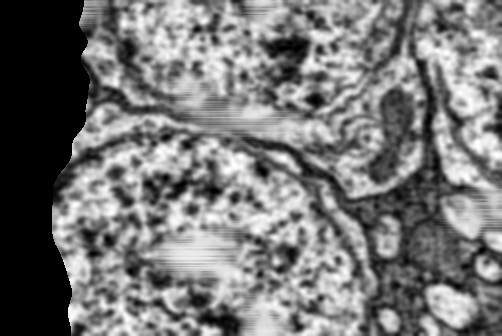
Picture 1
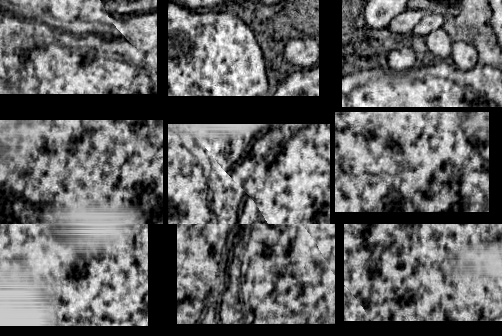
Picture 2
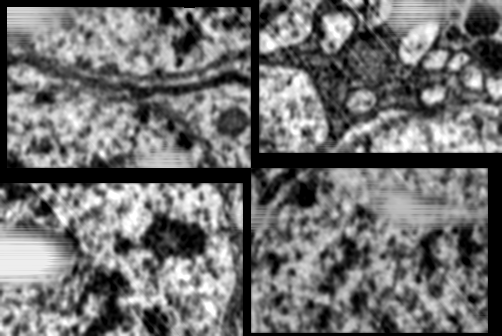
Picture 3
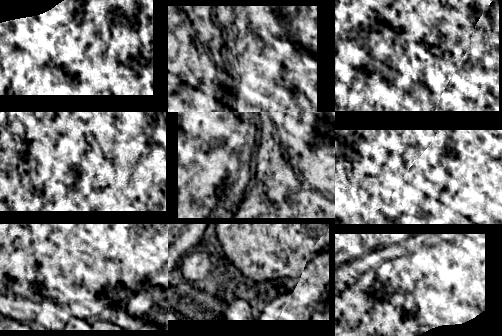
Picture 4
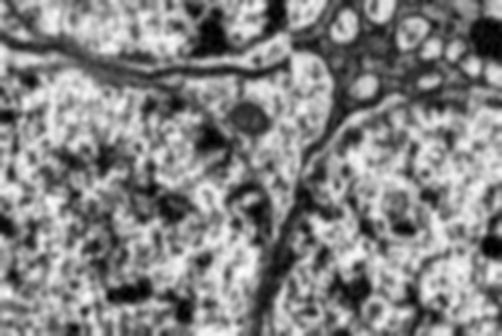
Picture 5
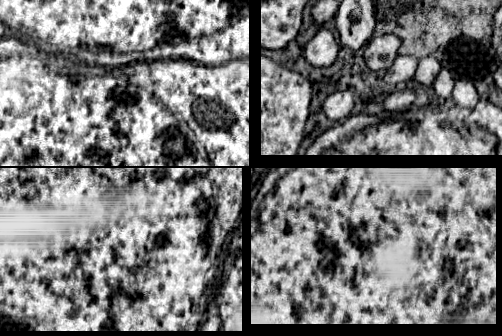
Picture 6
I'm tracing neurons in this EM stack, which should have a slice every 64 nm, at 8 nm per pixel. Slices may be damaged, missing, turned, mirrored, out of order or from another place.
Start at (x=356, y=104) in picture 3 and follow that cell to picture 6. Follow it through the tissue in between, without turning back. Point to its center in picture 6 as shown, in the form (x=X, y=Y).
(x=339, y=107)

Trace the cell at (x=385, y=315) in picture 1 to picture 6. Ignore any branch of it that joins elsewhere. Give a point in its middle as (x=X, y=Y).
(x=402, y=99)

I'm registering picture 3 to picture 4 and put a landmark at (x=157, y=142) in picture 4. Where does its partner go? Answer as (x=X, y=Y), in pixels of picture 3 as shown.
(x=340, y=250)

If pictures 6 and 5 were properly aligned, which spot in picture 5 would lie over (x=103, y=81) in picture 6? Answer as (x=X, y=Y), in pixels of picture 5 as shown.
(x=146, y=89)

